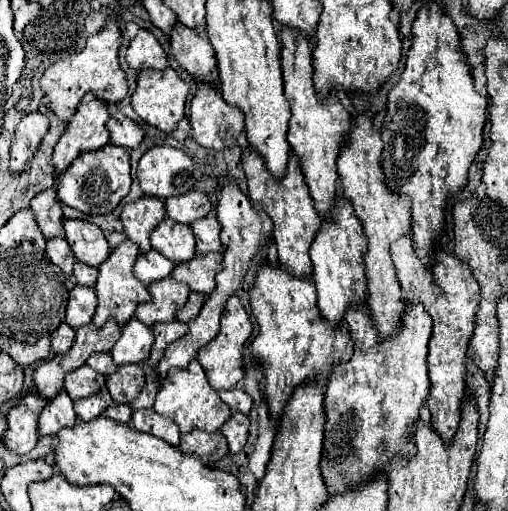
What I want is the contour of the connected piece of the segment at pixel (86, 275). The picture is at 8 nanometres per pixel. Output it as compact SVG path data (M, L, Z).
M77 262L73 274L75 274L75 278L77 278L77 282L79 282L81 286L95 286L97 276L99 276L99 270L93 268L93 266L87 266L87 264Z

